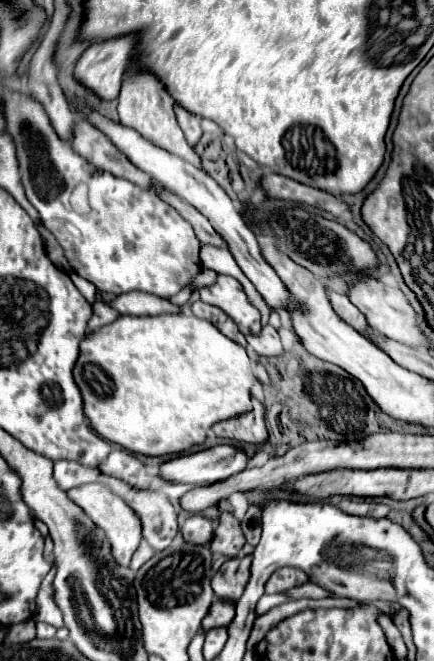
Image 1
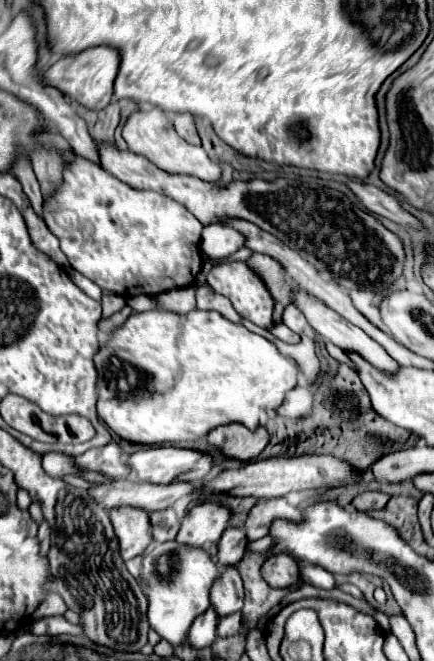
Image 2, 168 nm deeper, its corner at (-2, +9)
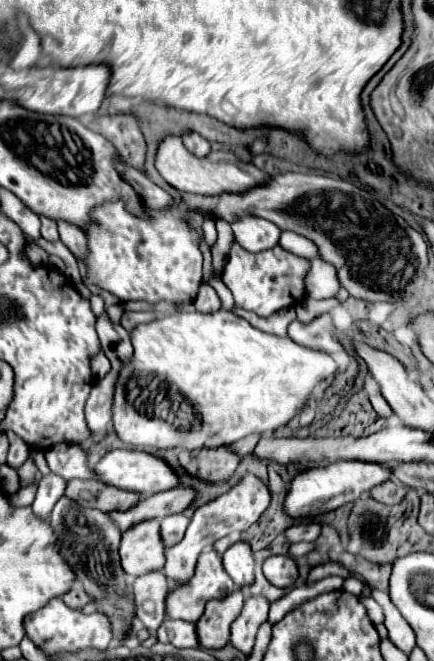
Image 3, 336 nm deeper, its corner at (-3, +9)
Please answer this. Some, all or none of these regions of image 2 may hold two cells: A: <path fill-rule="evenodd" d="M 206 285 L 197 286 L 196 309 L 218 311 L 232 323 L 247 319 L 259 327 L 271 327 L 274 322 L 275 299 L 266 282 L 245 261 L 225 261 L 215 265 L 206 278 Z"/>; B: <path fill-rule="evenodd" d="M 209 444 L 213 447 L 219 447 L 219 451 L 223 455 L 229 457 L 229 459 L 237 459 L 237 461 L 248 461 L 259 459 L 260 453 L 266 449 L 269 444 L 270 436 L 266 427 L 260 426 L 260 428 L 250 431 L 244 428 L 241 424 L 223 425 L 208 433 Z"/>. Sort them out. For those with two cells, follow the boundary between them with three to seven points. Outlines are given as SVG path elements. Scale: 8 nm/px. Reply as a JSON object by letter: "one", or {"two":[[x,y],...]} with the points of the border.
{"A":{"two":[[207,284],[222,294],[242,317]]},"B":"one"}

